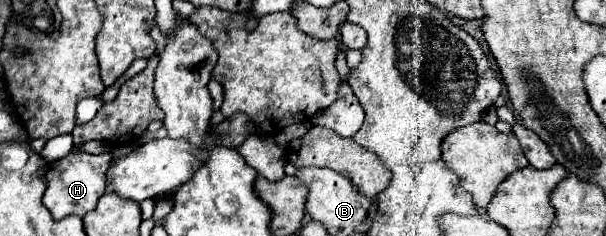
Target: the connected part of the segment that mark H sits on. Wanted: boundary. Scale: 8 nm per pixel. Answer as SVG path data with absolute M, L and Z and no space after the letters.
M73 147L71 153L59 161L53 161L47 169L47 189L43 195L43 203L49 209L53 219L63 219L67 215L85 215L91 209L95 209L99 197L105 193L107 189L107 181L105 181L105 173L109 169L111 163L111 153L103 153L103 155L91 155L85 153L81 147Z

